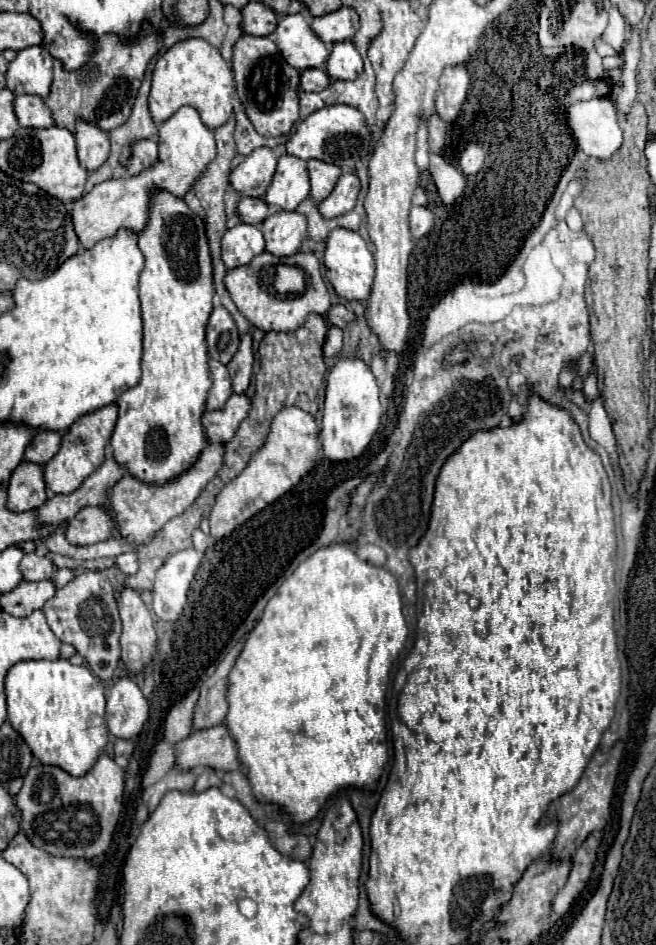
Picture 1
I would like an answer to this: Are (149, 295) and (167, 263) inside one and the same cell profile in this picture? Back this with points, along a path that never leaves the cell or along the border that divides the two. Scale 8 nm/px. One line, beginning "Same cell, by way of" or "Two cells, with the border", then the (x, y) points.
Same cell, by way of (159, 280)

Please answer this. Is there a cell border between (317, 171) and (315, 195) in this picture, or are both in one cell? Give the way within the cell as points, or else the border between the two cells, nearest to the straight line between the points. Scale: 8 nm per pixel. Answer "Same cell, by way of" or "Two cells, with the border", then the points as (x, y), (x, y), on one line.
Same cell, by way of (319, 183)

